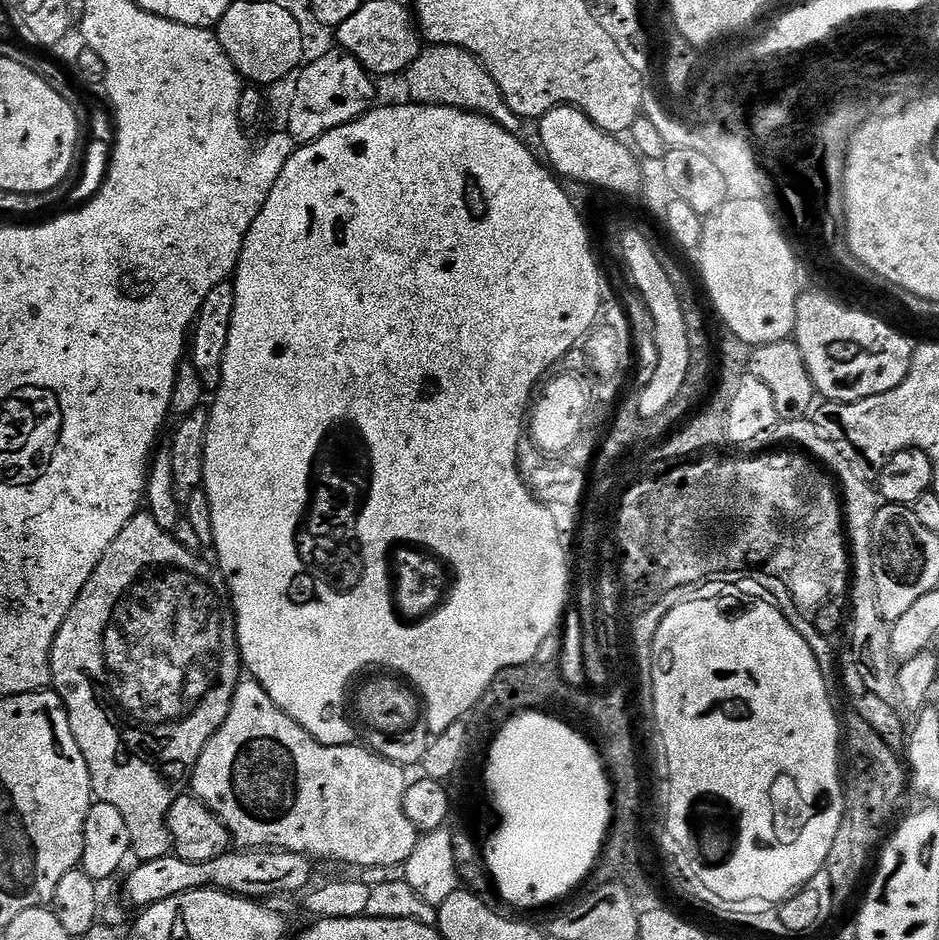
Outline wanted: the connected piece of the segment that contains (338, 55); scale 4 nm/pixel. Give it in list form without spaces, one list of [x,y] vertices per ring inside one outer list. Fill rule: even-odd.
[[[335,51],[318,57],[313,64],[305,63],[295,77],[296,93],[288,108],[286,132],[297,145],[312,144],[330,130],[354,122],[373,107],[372,99],[376,96],[373,77],[349,52]]]

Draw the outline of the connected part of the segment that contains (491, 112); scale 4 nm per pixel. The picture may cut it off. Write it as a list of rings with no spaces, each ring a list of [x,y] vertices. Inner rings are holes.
[[[434,44],[425,47],[420,57],[408,68],[408,92],[413,101],[418,104],[433,104],[457,108],[463,112],[474,112],[478,116],[487,116],[497,124],[512,126],[517,123],[517,116],[500,99],[500,91],[490,78],[490,74],[481,66],[479,60],[472,56],[465,48],[450,46],[449,44]]]

